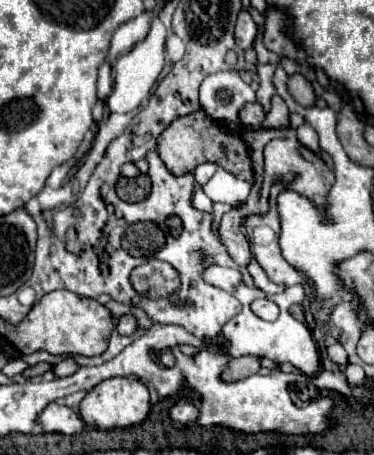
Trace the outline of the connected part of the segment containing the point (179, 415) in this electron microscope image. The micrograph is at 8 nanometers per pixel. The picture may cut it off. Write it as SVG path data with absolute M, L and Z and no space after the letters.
M179 402L171 408L171 420L173 422L179 422L179 424L193 424L197 422L199 418L199 410L193 406L193 404L185 404L185 402Z

